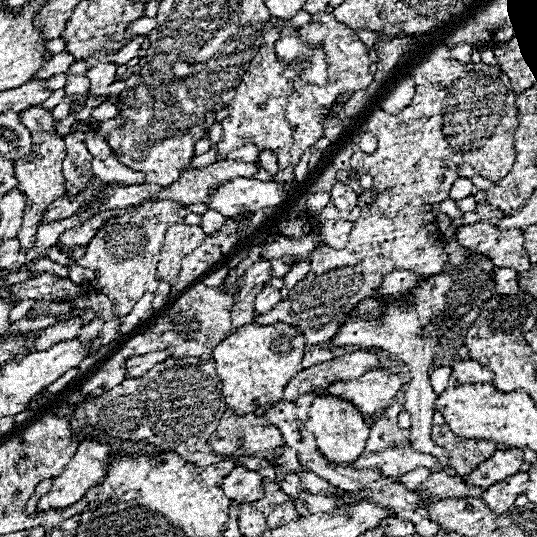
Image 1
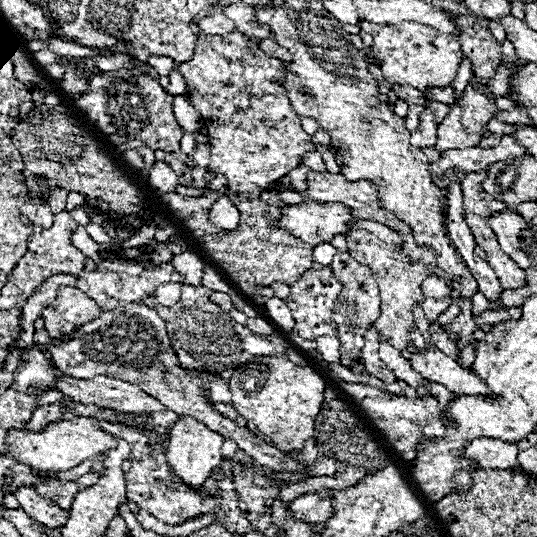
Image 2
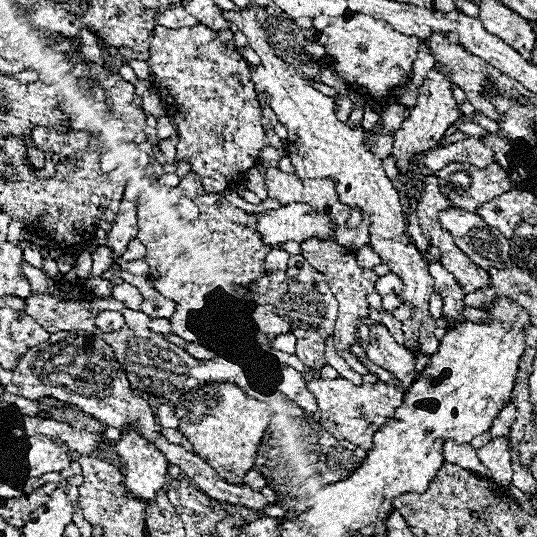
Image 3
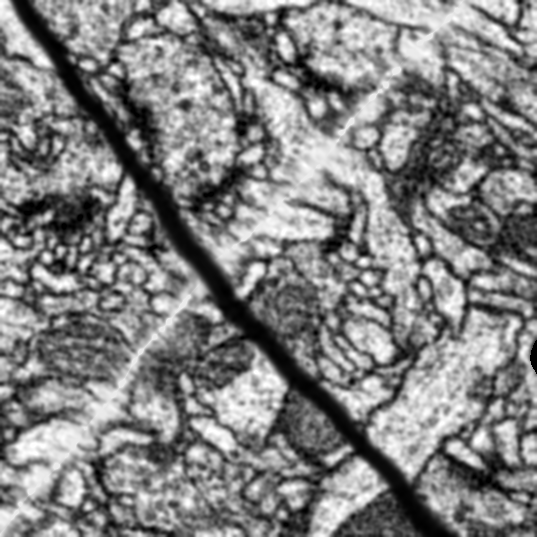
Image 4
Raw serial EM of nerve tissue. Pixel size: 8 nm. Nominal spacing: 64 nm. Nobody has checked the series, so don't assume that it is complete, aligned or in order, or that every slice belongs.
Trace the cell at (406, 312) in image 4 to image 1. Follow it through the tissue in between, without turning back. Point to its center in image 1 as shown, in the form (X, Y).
(203, 36)

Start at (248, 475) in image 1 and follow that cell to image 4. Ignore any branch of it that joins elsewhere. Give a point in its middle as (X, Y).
(295, 493)

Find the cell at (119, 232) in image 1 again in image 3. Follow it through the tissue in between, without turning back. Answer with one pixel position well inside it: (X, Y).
(350, 282)

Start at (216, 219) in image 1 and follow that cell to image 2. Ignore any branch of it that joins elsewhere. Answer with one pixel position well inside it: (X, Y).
(324, 255)

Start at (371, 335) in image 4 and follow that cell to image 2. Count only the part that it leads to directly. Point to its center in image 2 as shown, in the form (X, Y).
(436, 367)

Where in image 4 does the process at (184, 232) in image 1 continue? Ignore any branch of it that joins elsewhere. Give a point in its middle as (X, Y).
(285, 309)

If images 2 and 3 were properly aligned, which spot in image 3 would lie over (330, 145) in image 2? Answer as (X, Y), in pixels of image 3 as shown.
(287, 144)

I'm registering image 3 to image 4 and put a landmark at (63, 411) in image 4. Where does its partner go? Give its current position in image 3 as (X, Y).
(54, 425)

